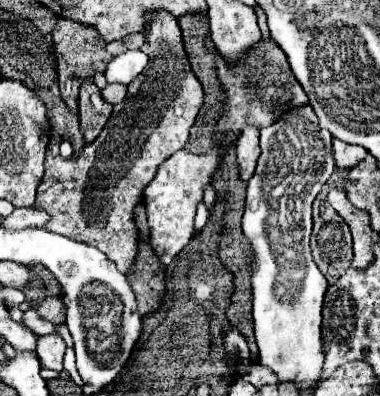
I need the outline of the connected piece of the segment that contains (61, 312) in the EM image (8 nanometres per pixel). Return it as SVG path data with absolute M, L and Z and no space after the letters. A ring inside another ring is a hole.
M45 299L45 301L41 301L39 305L33 305L33 309L37 309L37 313L43 317L43 319L47 319L47 321L51 321L51 323L55 323L55 325L61 325L61 323L65 323L65 305L63 305L63 301L61 299Z

